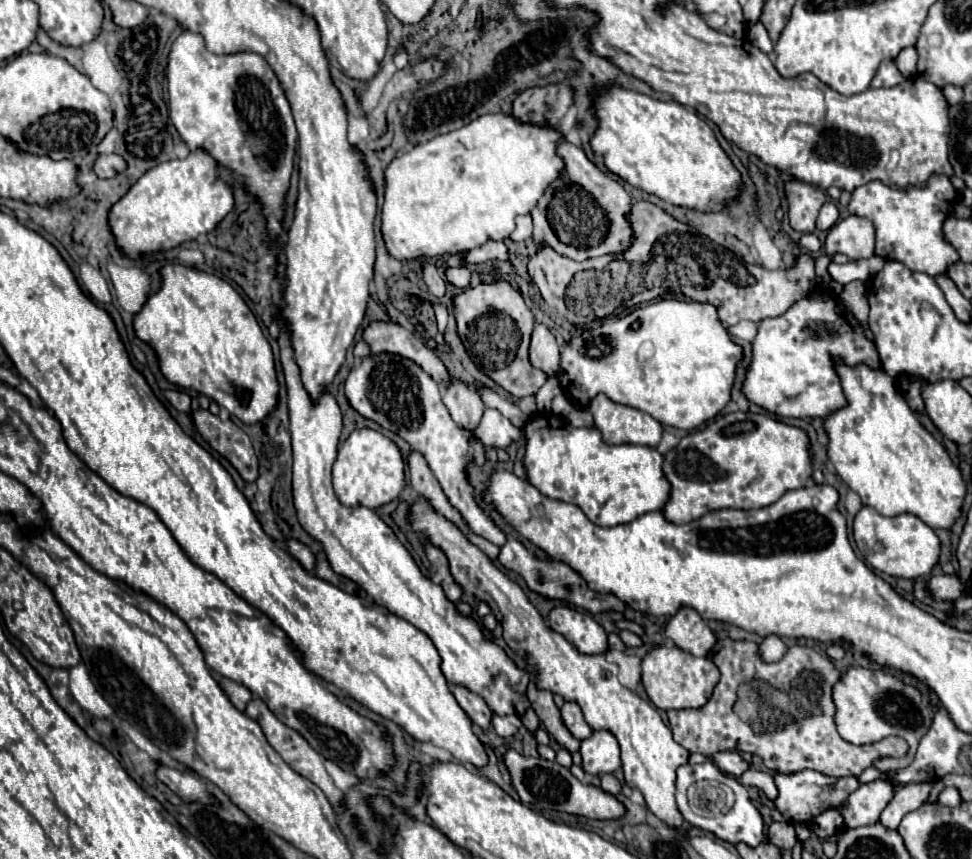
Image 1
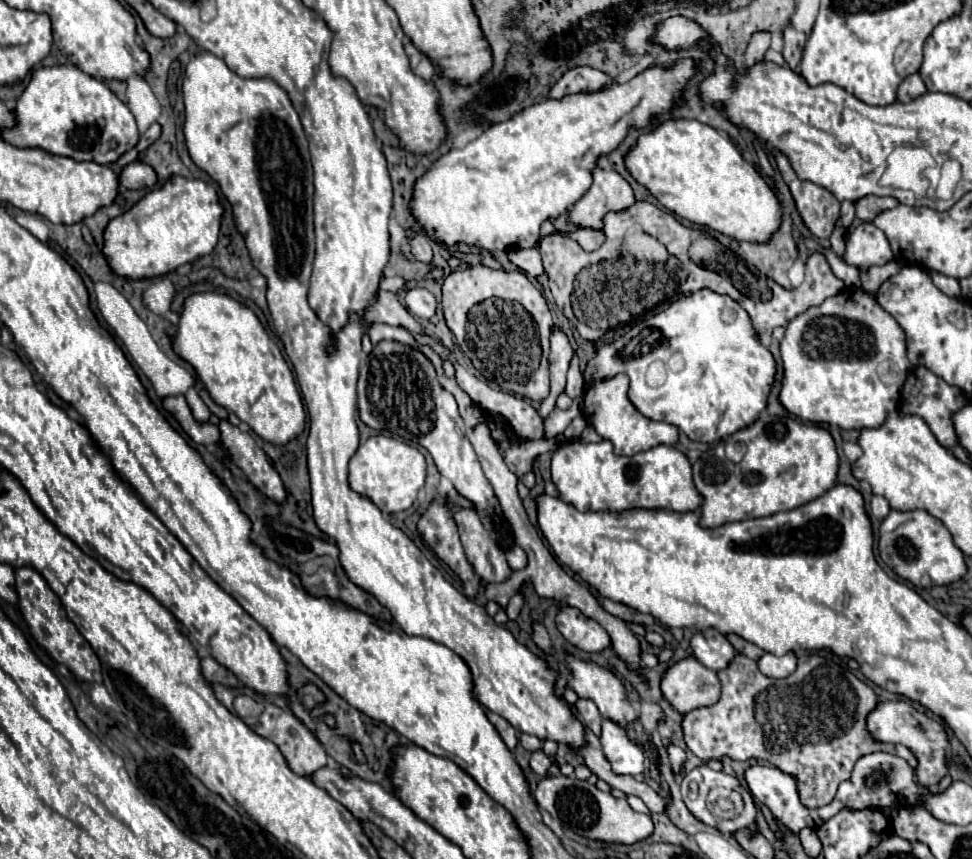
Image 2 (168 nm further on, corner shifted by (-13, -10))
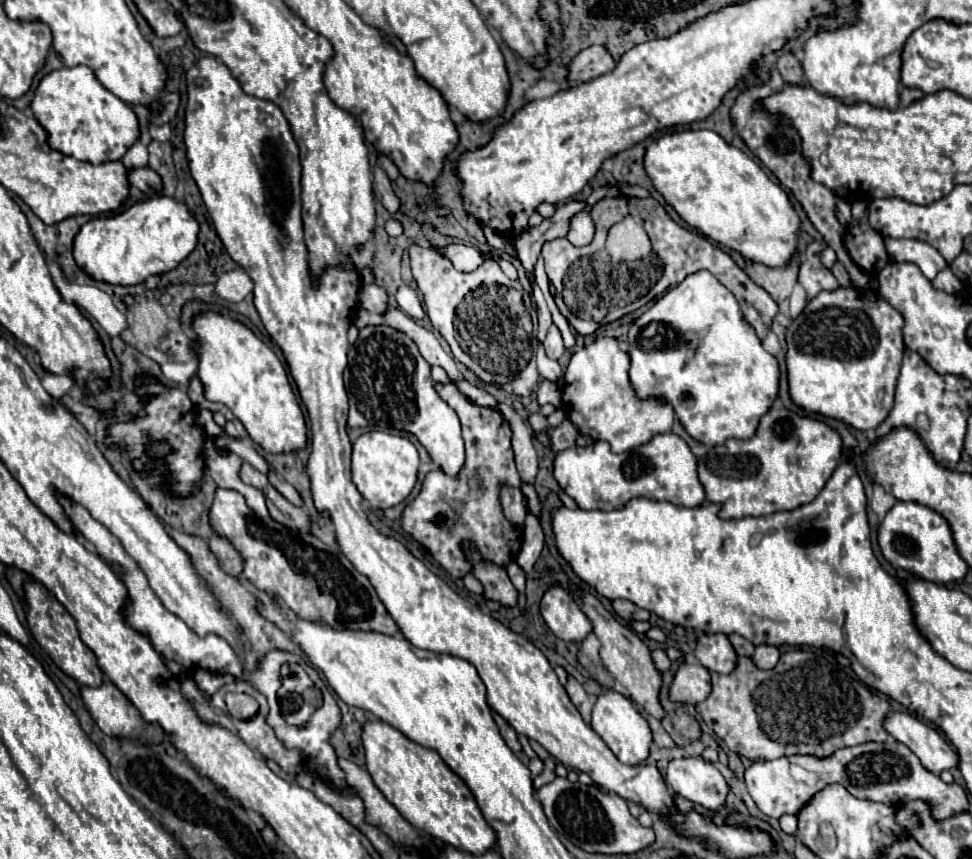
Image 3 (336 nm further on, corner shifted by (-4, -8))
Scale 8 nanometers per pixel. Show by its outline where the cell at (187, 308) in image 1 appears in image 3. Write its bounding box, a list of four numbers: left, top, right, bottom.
[193,312,307,452]

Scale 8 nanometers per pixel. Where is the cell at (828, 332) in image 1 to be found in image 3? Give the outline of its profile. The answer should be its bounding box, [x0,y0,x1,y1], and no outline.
[785,288,905,430]

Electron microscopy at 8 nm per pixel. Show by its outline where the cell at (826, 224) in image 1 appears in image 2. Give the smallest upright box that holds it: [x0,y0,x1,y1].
[830,224,846,256]

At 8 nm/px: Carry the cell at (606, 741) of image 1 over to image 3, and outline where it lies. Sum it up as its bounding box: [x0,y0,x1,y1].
[591,690,653,764]

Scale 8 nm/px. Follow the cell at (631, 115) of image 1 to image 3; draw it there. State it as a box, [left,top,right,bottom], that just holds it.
[645,130,799,268]

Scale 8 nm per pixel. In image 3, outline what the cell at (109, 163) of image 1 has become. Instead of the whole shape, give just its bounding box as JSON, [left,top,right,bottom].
[129,168,163,196]

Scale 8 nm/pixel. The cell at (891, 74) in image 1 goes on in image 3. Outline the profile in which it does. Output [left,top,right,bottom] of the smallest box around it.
[901,88,925,106]

